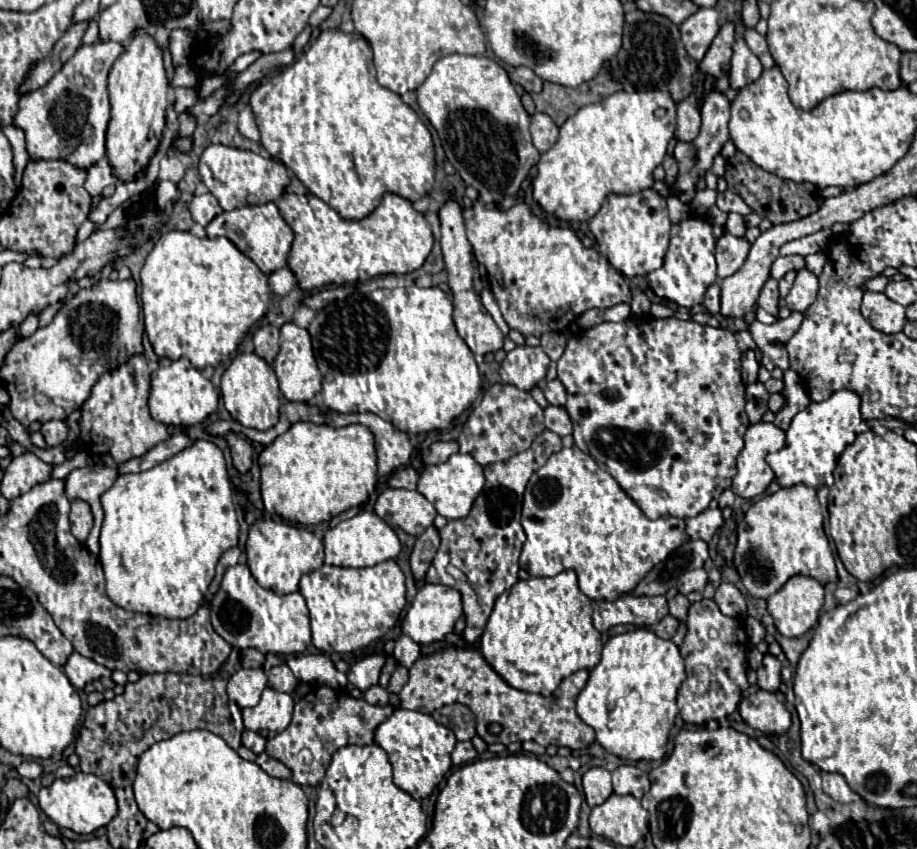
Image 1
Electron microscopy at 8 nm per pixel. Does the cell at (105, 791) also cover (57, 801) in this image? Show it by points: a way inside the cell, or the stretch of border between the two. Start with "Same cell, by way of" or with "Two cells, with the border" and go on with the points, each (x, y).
Same cell, by way of (108, 798)

